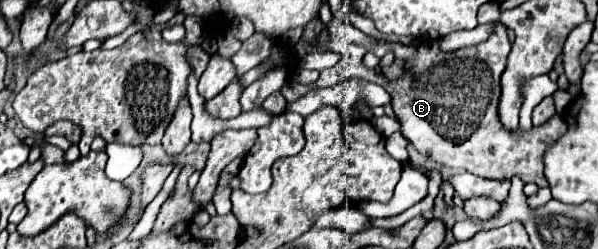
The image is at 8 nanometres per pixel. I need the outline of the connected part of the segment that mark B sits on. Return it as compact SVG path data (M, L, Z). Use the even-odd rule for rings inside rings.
M494 30L492 36L476 46L460 48L454 52L440 52L438 42L426 42L418 46L416 58L406 64L408 70L402 80L390 82L388 92L392 94L392 104L396 118L402 122L402 132L408 136L408 140L414 144L414 148L438 164L444 164L448 168L462 168L468 170L480 178L512 178L518 174L524 182L536 182L540 188L548 186L548 180L544 180L544 152L556 144L556 140L568 130L568 126L562 115L556 114L548 122L541 126L533 127L530 132L508 132L502 128L496 106L500 98L500 74L506 68L506 58L510 54L510 42L506 30ZM436 126L454 126L454 130L468 130L464 138L458 136L442 136Z

